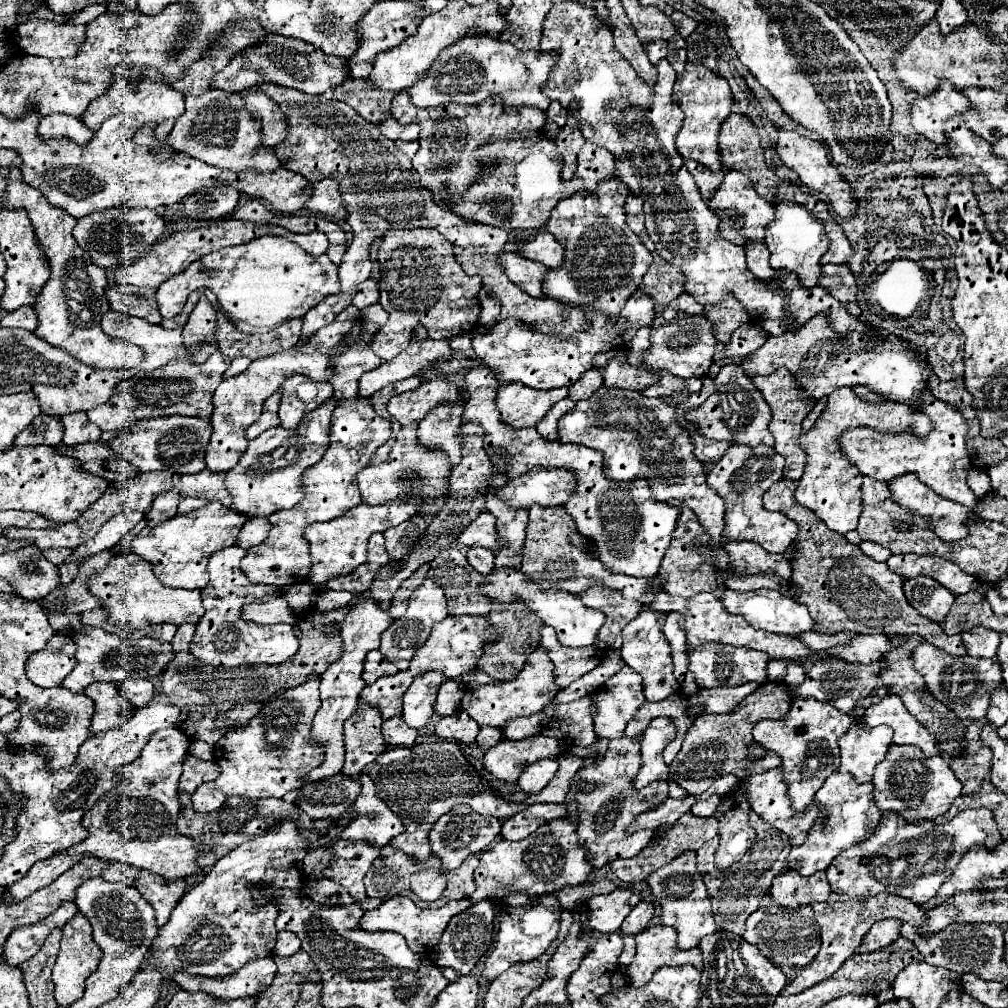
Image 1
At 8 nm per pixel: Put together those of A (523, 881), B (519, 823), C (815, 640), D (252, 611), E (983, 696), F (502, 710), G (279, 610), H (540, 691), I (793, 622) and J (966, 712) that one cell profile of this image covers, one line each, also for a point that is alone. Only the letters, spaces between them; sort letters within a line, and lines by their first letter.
A
B
C
D G
E J
F H
I

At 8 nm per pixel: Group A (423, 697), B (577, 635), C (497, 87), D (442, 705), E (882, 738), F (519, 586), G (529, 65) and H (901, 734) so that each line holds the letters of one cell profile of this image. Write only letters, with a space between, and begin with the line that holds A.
A
B F
C G
D
E
H

